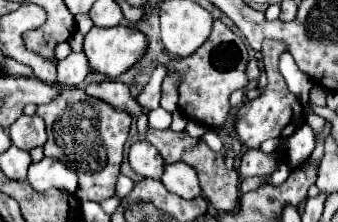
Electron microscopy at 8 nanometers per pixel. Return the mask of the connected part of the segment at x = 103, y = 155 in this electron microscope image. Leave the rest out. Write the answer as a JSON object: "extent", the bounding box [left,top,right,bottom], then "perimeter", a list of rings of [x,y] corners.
{"extent":[37,88,131,202],"perimeter":[[[61,88],[53,102],[37,106],[37,114],[45,120],[47,126],[47,142],[43,146],[45,156],[65,162],[65,166],[75,170],[79,176],[75,198],[79,202],[101,202],[111,198],[115,194],[115,180],[131,126],[129,112],[113,108],[105,100],[91,98],[81,88]]]}

